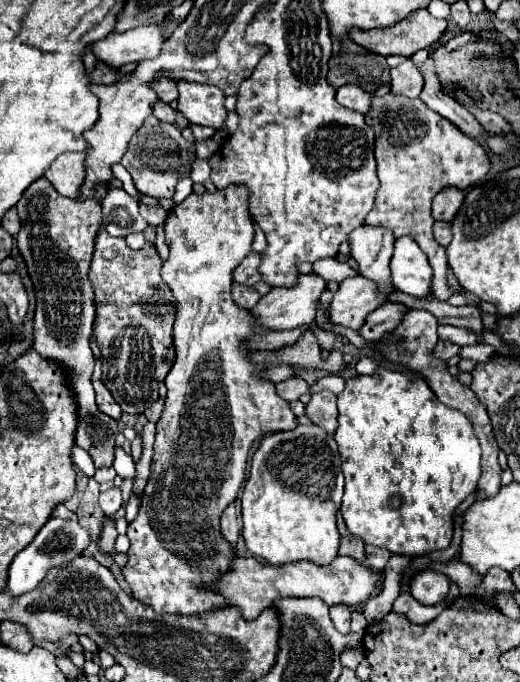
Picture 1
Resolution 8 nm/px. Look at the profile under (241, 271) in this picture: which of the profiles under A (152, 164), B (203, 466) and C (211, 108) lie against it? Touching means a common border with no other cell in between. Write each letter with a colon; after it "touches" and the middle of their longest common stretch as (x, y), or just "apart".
A: apart
B: touches (236, 267)
C: apart

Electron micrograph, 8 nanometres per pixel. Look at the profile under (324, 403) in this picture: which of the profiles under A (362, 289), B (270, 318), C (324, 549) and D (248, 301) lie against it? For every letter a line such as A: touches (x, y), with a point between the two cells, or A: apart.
A: apart
B: apart
C: touches (323, 429)
D: apart

